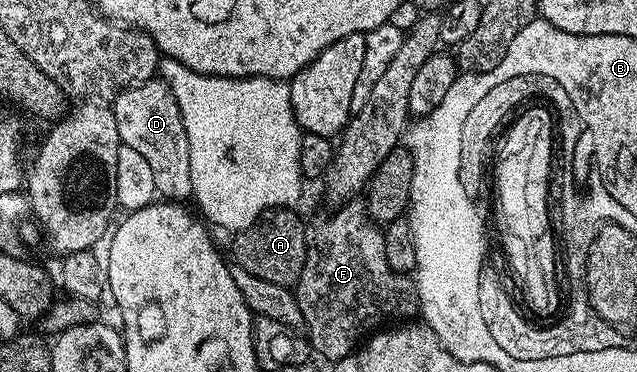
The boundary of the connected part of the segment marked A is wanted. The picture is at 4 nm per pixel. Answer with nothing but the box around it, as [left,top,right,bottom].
[233,211,306,286]

